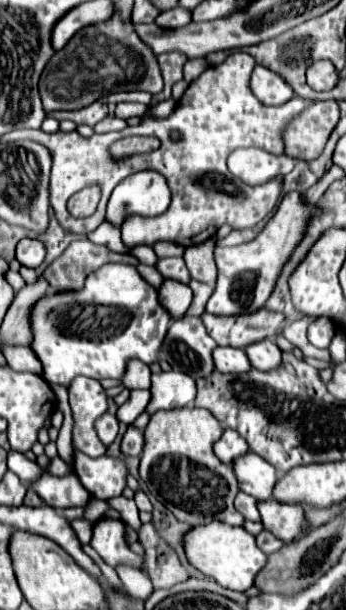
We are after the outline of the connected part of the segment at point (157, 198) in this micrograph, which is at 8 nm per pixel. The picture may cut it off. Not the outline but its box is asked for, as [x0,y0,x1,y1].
[105,171,171,227]

